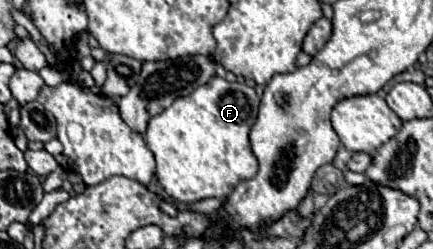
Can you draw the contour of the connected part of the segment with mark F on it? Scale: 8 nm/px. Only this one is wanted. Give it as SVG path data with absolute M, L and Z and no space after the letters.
M212 76L210 82L196 88L192 94L174 100L170 108L154 116L148 124L144 140L146 140L146 146L156 156L156 178L160 186L174 200L184 204L194 204L204 198L226 198L238 182L254 178L258 170L258 162L250 150L248 134L256 122L258 104L260 104L260 98L254 92L254 88L240 82L228 82L220 76Z

